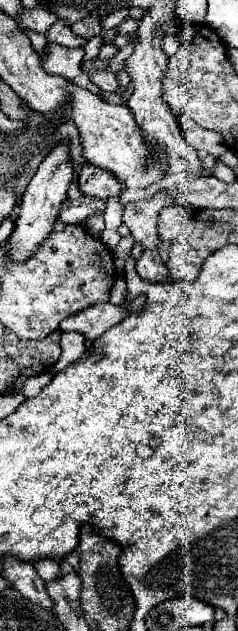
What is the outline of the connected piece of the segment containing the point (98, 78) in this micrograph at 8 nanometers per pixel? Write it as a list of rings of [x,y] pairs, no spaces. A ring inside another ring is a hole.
[[[110,69],[84,71],[84,73],[90,77],[90,81],[92,81],[100,91],[110,91],[110,93],[114,93],[114,91],[120,87],[120,83],[118,83],[116,75],[114,75]]]

